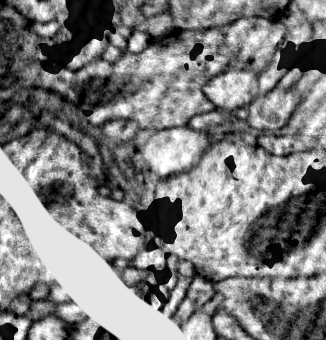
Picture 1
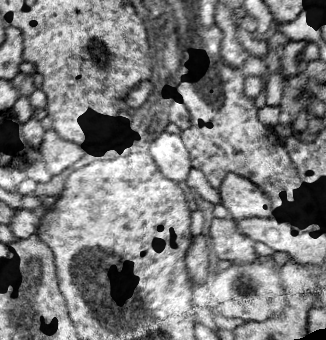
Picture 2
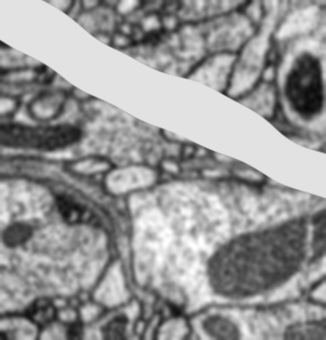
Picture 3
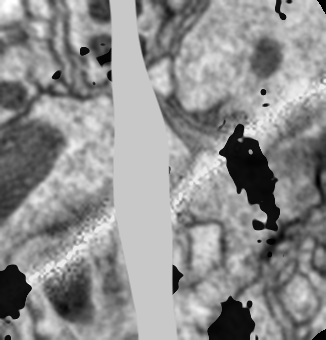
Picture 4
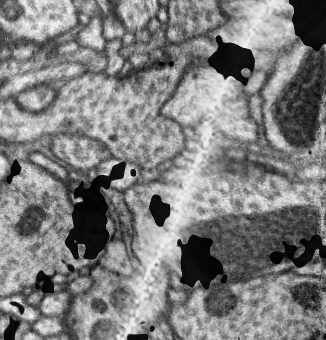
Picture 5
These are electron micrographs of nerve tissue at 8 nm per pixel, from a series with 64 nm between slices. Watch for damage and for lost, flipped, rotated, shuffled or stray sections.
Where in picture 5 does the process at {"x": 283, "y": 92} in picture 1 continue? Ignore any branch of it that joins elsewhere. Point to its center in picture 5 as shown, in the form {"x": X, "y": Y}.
{"x": 238, "y": 127}

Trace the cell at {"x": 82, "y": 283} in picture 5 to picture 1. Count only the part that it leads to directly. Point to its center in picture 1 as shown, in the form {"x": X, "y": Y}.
{"x": 132, "y": 276}

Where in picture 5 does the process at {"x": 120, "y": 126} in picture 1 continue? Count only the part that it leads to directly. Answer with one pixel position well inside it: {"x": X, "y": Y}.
{"x": 79, "y": 152}

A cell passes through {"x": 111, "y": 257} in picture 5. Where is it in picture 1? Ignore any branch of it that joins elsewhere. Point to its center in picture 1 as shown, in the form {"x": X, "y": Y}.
{"x": 152, "y": 258}

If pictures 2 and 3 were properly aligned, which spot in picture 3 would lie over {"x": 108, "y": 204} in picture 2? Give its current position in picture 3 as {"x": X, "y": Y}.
{"x": 178, "y": 244}

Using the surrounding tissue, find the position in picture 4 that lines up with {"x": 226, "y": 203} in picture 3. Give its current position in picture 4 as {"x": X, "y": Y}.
{"x": 72, "y": 195}

